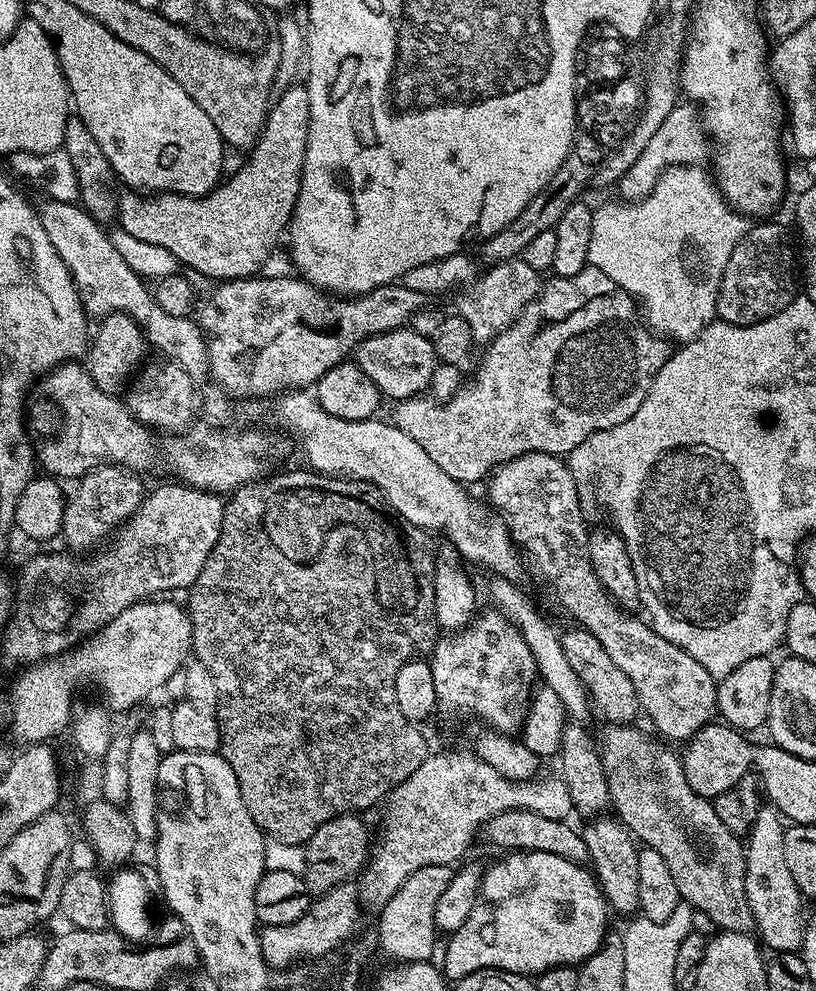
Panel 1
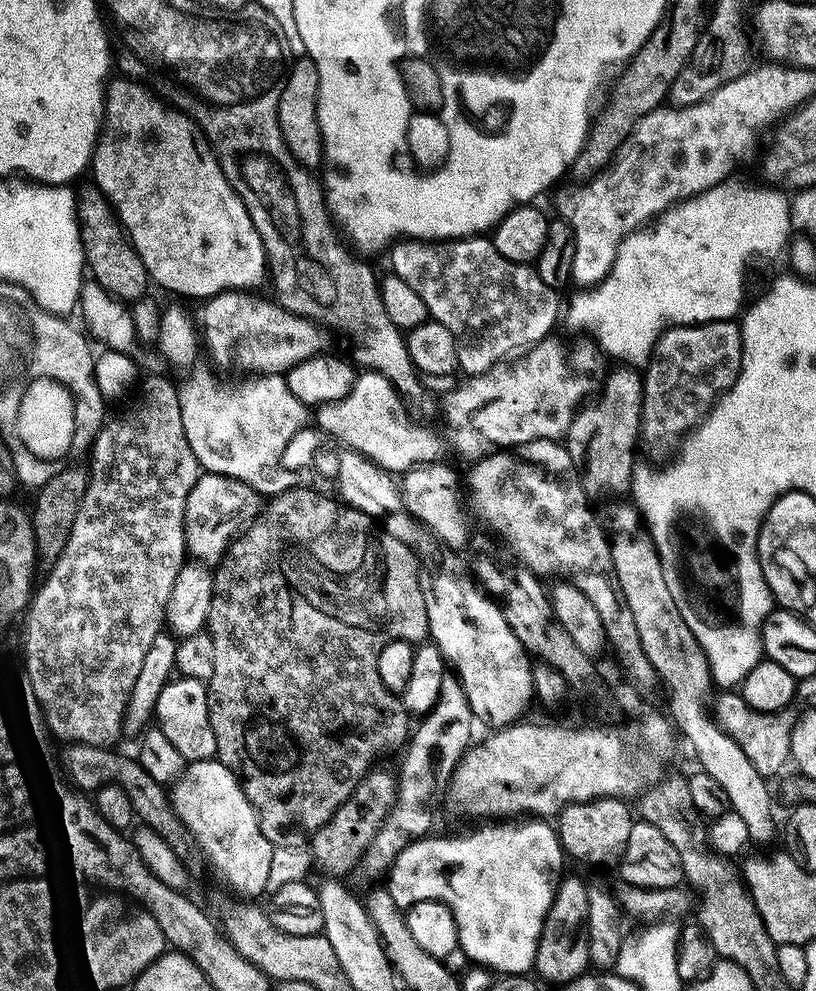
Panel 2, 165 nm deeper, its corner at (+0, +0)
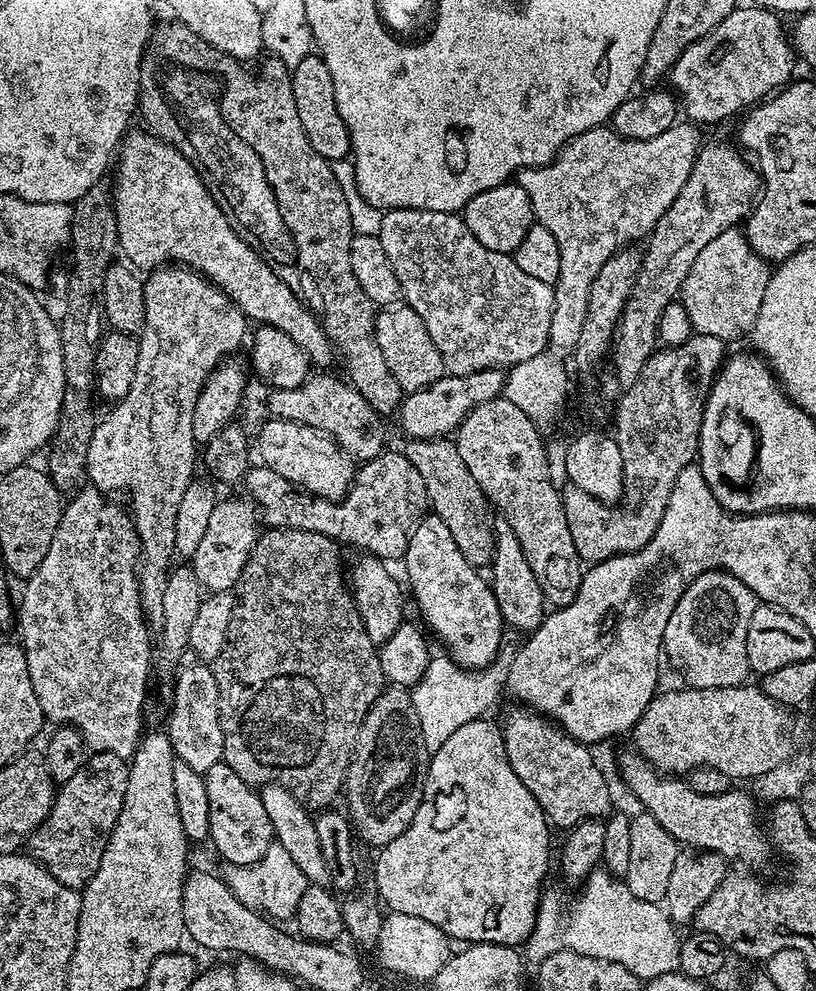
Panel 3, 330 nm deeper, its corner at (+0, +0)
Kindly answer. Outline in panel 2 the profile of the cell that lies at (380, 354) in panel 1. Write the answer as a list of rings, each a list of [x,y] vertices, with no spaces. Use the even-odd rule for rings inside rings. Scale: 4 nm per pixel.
[[[248,290],[238,292],[220,292],[217,296],[210,296],[203,301],[204,308],[198,312],[198,320],[202,325],[202,338],[206,343],[206,352],[212,355],[213,360],[228,368],[231,366],[232,356],[240,368],[245,368],[248,374],[284,374],[298,362],[310,356],[321,355],[328,344],[329,333],[323,327],[317,326],[305,316],[294,314],[286,310],[271,299],[259,300],[256,294]]]

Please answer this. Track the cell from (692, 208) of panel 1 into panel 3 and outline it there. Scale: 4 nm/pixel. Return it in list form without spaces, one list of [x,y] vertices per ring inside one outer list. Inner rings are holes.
[[[731,228],[718,234],[718,238],[694,258],[694,266],[680,291],[679,299],[690,318],[693,333],[725,342],[747,337],[758,318],[758,310],[762,310],[762,294],[766,294],[772,274],[769,261],[752,251],[743,231]]]

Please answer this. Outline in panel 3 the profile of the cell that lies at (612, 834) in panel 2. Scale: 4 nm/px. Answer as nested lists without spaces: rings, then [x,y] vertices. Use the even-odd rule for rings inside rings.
[[[520,710],[516,712],[508,721],[503,721],[502,731],[504,733],[504,749],[506,758],[518,774],[522,786],[534,794],[538,806],[548,817],[549,825],[556,824],[563,830],[571,830],[574,825],[583,820],[598,820],[607,817],[613,811],[612,792],[608,789],[608,780],[604,777],[602,769],[596,765],[596,760],[592,757],[592,752],[587,743],[576,739],[571,731],[563,732],[559,723],[553,722],[546,716],[531,710]]]

